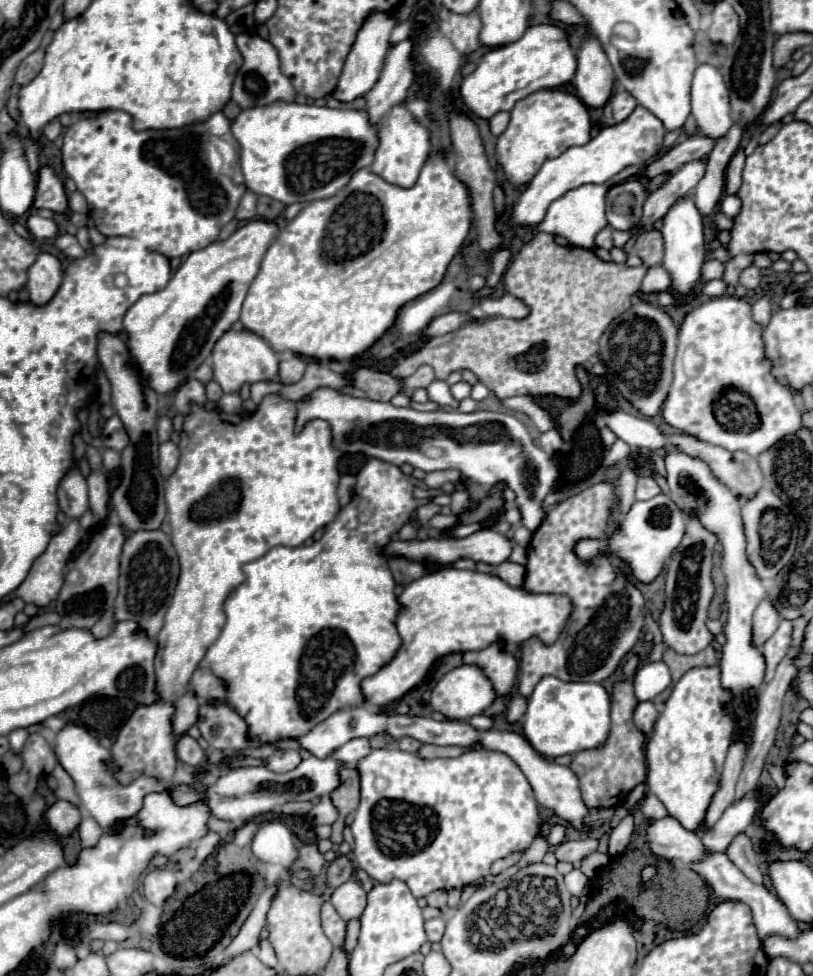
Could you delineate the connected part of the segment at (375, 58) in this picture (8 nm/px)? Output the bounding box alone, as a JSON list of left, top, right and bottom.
[333,10,397,102]

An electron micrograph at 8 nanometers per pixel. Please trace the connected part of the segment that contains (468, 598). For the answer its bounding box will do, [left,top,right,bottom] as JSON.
[361,566,573,706]

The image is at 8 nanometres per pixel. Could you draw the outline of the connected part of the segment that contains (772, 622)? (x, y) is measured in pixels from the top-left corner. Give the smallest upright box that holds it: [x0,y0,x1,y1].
[753,600,779,646]

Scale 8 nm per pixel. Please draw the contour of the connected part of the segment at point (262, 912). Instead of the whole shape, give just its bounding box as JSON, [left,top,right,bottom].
[225,882,275,960]

